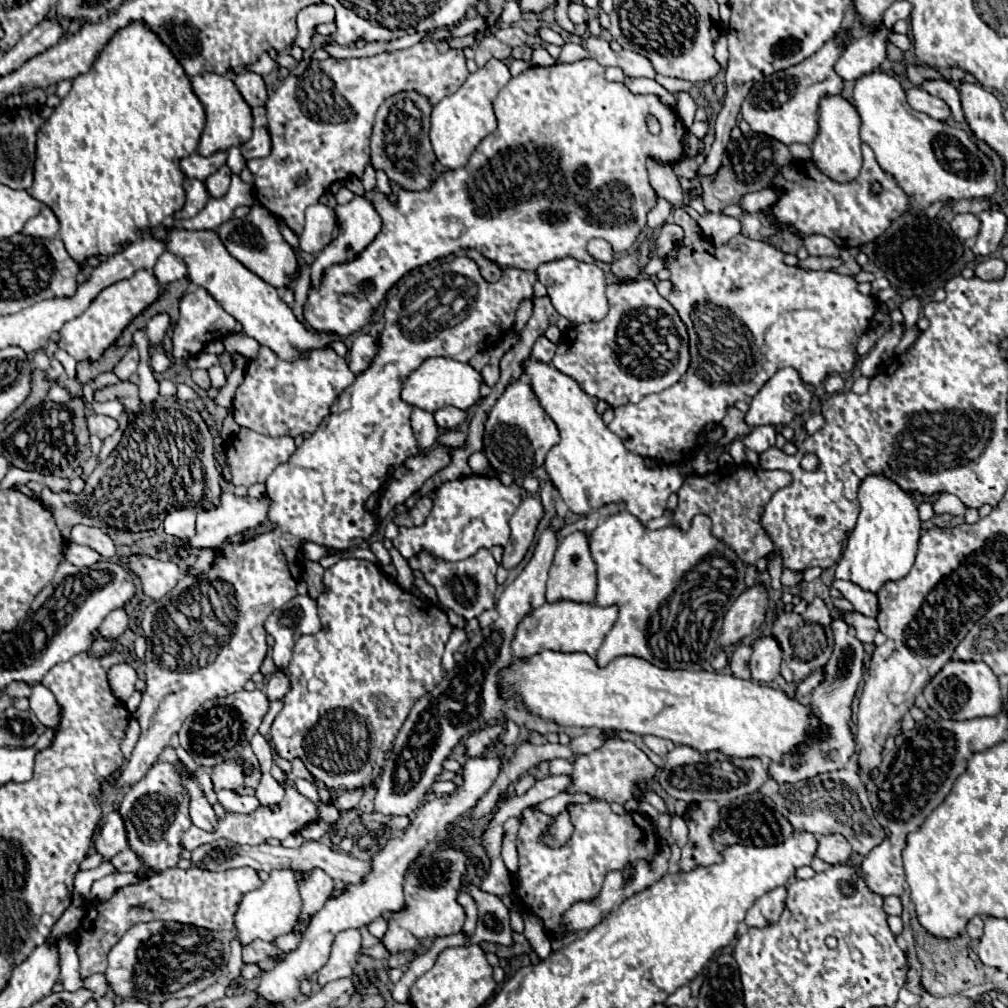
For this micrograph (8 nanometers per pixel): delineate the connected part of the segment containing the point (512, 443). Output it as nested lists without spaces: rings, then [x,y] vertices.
[[[515,380],[513,384],[509,384],[509,388],[505,388],[505,392],[501,394],[501,398],[497,400],[497,404],[493,406],[493,410],[489,412],[489,420],[485,424],[485,456],[489,458],[489,462],[499,470],[499,472],[507,472],[511,474],[515,480],[521,480],[525,476],[529,476],[535,468],[543,466],[545,454],[559,442],[559,430],[555,426],[555,422],[549,418],[549,414],[543,410],[541,402],[537,400],[531,384],[523,382],[523,380]]]

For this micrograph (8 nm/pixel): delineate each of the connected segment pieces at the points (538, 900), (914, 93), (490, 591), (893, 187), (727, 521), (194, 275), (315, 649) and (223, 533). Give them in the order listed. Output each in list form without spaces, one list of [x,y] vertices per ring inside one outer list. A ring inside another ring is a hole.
[[[603,800],[591,804],[567,804],[565,810],[569,812],[575,830],[571,838],[559,848],[549,848],[541,840],[547,828],[555,822],[555,816],[541,812],[537,806],[527,806],[519,814],[519,870],[515,874],[515,894],[531,914],[543,920],[543,926],[549,934],[557,934],[559,924],[563,928],[563,914],[575,902],[593,902],[599,896],[607,872],[621,870],[635,860],[651,862],[659,850],[653,824],[639,812],[615,814]]]
[[[913,86],[911,90],[907,90],[907,100],[909,100],[909,104],[917,112],[923,112],[923,114],[935,118],[935,120],[947,120],[947,118],[951,118],[951,108],[945,104],[945,100],[941,100],[937,96],[931,96],[931,94],[923,92],[917,86]]]
[[[485,548],[461,562],[443,562],[443,560],[435,560],[427,552],[421,552],[413,560],[409,560],[409,564],[413,570],[421,570],[425,574],[425,580],[431,586],[435,586],[443,610],[451,610],[457,616],[471,620],[471,618],[479,618],[485,610],[491,610],[495,606],[497,562],[493,560],[491,552]]]
[[[863,144],[861,174],[853,182],[833,182],[825,174],[821,174],[813,162],[791,162],[789,168],[785,168],[781,176],[777,176],[775,186],[781,192],[779,202],[773,206],[775,218],[779,222],[793,224],[801,236],[823,234],[829,240],[833,240],[839,248],[857,248],[861,244],[873,242],[891,226],[893,220],[897,220],[907,210],[905,192],[897,186],[893,176],[881,172],[881,166],[877,164],[873,150],[867,144]],[[875,180],[883,186],[883,192],[877,196],[873,196],[869,190],[871,182]]]
[[[739,464],[733,468],[717,468],[715,472],[705,476],[691,474],[685,478],[685,484],[677,492],[679,506],[675,510],[675,524],[681,530],[689,530],[693,516],[697,514],[709,516],[713,522],[711,534],[717,540],[721,540],[727,548],[731,548],[741,558],[743,564],[753,566],[759,558],[767,558],[773,552],[771,540],[765,536],[765,532],[761,532],[759,524],[761,508],[779,488],[787,484],[791,484],[789,472],[781,470],[769,472],[755,466],[749,468],[747,464]]]
[[[199,230],[199,232],[169,232],[165,236],[169,252],[183,258],[189,270],[189,280],[207,290],[225,312],[229,312],[237,322],[241,322],[243,332],[255,338],[259,344],[271,348],[283,360],[295,360],[301,352],[309,348],[327,346],[337,336],[323,334],[323,332],[309,332],[293,314],[293,310],[279,298],[277,290],[263,282],[257,274],[247,270],[237,258],[233,258],[227,250],[223,250],[223,242],[217,232],[213,230]]]
[[[345,558],[341,562],[337,562],[335,566],[327,568],[325,570],[325,576],[323,576],[323,584],[325,584],[325,590],[319,594],[317,598],[317,608],[319,608],[319,620],[323,624],[323,630],[317,632],[317,634],[309,634],[309,636],[301,636],[293,648],[293,658],[289,662],[289,668],[287,668],[287,674],[289,674],[289,680],[291,680],[291,690],[281,698],[283,702],[283,710],[277,714],[273,726],[271,726],[271,742],[275,746],[275,750],[279,752],[281,758],[285,760],[295,760],[299,758],[307,770],[313,774],[313,778],[323,784],[327,790],[365,790],[369,786],[375,784],[375,780],[379,778],[381,774],[381,766],[385,762],[385,752],[389,752],[401,724],[405,722],[413,702],[417,698],[421,698],[425,692],[429,692],[429,688],[435,688],[443,676],[445,676],[445,668],[441,664],[441,656],[445,652],[445,644],[453,632],[453,626],[447,618],[447,614],[437,608],[437,606],[431,606],[427,604],[423,598],[419,596],[413,596],[411,592],[403,590],[395,580],[391,580],[377,564],[373,562],[367,562],[367,560],[357,560],[357,558]],[[397,616],[407,616],[411,620],[411,632],[409,634],[399,634],[393,620]]]
[[[223,492],[219,498],[219,504],[211,510],[201,510],[197,512],[197,526],[195,526],[195,536],[193,538],[181,538],[177,544],[157,544],[157,550],[163,552],[165,548],[171,548],[179,558],[189,558],[191,550],[201,550],[201,548],[219,548],[223,546],[231,536],[241,534],[243,530],[255,528],[257,524],[267,520],[267,508],[269,508],[269,500],[257,500],[257,498],[249,498],[249,496],[235,496],[235,494],[227,494]]]

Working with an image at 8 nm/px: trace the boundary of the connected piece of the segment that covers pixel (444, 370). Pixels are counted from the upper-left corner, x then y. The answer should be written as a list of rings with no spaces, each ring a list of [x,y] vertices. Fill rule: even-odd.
[[[429,358],[405,380],[405,388],[401,396],[411,406],[423,408],[427,412],[435,412],[437,408],[443,408],[443,406],[469,410],[481,398],[479,386],[481,386],[481,374],[473,370],[469,364],[457,362],[451,358]]]

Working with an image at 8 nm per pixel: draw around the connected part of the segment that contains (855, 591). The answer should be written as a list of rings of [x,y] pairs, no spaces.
[[[835,580],[833,588],[837,588],[847,600],[851,600],[855,610],[861,612],[863,616],[875,618],[879,614],[879,600],[873,592],[865,592],[861,588],[857,588],[857,584],[849,584],[845,580]]]

